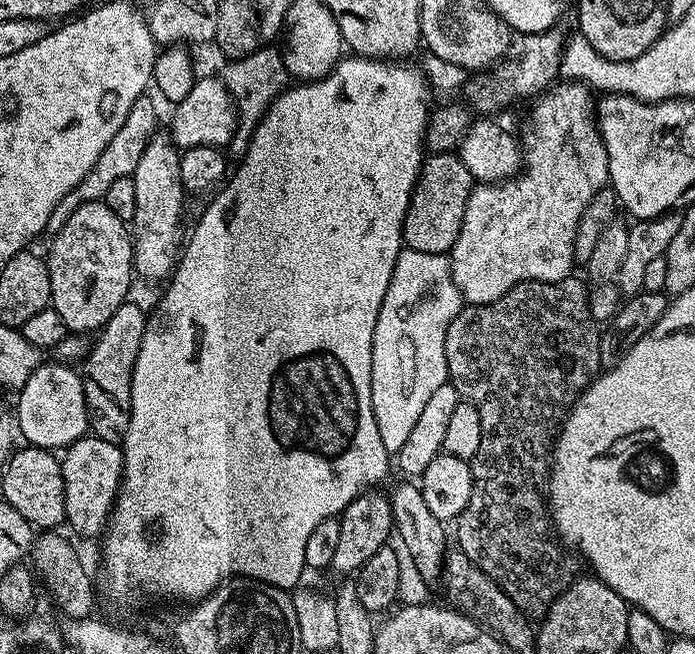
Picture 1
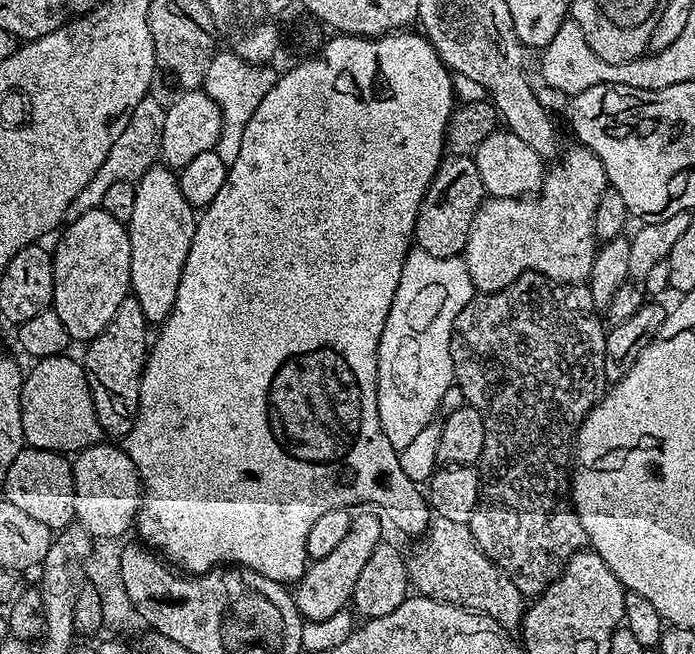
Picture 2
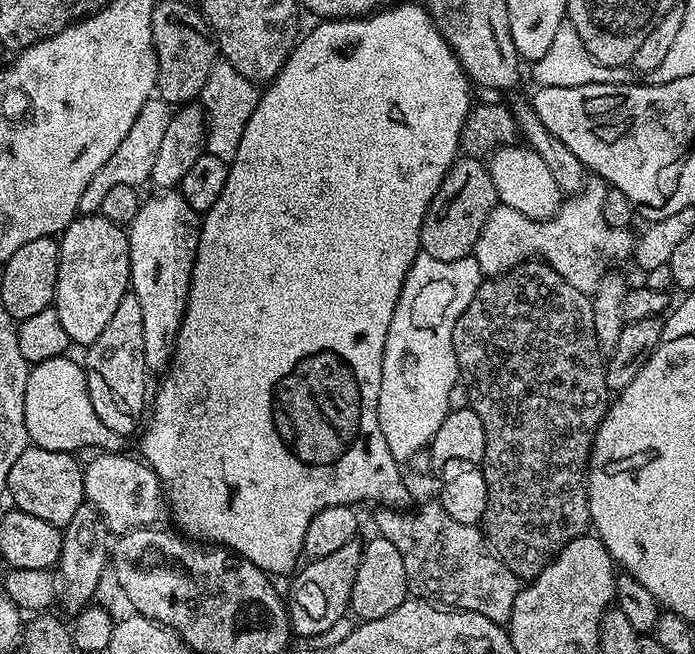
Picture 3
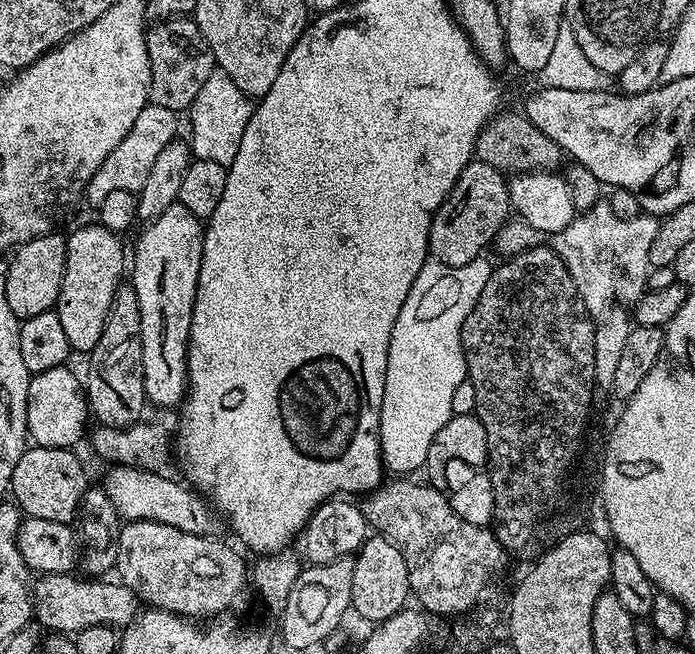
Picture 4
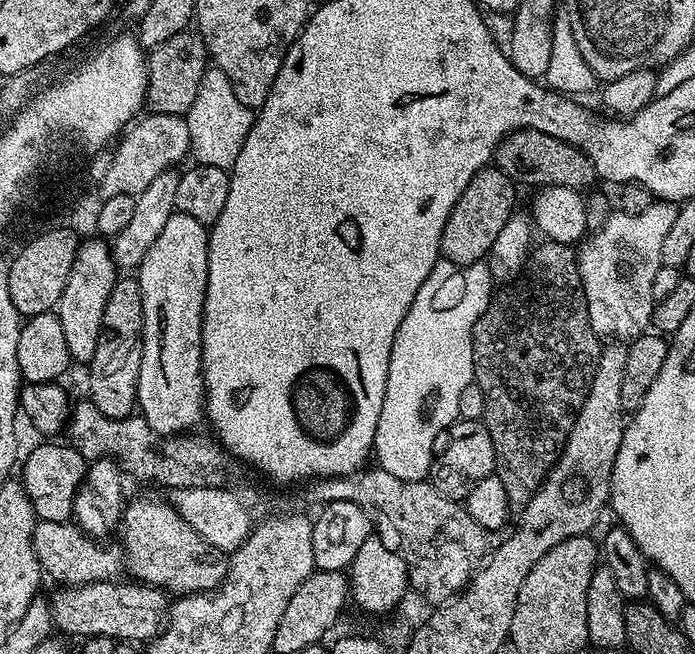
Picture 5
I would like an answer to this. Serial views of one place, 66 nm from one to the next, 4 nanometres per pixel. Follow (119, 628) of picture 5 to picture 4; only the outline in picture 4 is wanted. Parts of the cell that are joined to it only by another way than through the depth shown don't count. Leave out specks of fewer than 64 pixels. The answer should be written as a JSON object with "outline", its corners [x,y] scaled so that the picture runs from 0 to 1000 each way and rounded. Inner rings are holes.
{"outline":[[[72,875],[59,879],[53,885],[58,888],[45,894],[49,948],[59,962],[75,969],[111,969],[135,957],[183,957],[196,946],[199,913],[181,894],[171,890],[154,893],[157,888],[150,884],[108,887],[106,882],[95,875]]]}

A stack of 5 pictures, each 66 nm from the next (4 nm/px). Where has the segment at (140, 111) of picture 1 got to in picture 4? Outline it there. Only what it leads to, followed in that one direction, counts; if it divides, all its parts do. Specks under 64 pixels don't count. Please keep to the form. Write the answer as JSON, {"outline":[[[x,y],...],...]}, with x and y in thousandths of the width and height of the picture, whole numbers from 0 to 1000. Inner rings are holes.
{"outline":[[[214,157],[199,174],[199,182],[193,193],[187,193],[187,205],[158,229],[158,242],[141,254],[135,272],[129,272],[124,289],[124,306],[132,310],[132,315],[141,315],[164,291],[187,291],[200,295],[204,284],[210,284],[210,271],[216,266],[216,254],[227,243],[227,235],[239,229],[239,223],[250,213],[255,213],[253,202],[255,173],[239,168],[239,162],[227,162]]]}

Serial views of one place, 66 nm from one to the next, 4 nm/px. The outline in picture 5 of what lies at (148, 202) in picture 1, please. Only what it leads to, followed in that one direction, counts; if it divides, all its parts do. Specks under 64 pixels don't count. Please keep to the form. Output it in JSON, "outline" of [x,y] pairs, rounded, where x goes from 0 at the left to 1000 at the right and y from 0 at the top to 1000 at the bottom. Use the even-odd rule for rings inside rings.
{"outline":[[[249,324],[233,358],[222,364],[222,376],[210,382],[199,411],[204,437],[204,474],[207,476],[207,534],[199,578],[196,615],[200,635],[232,670],[271,664],[286,642],[295,641],[294,561],[291,560],[291,480],[299,442],[299,358],[301,350],[285,333],[273,333],[260,324]]]}

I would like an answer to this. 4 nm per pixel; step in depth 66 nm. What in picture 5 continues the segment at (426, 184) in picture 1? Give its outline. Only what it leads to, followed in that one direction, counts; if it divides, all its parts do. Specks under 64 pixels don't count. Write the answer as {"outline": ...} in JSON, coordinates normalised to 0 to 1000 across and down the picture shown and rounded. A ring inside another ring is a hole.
{"outline":[[[704,254],[695,257],[688,266],[682,266],[682,272],[676,272],[676,284],[671,284],[671,291],[665,291],[665,303],[659,303],[653,321],[647,321],[647,333],[642,333],[642,346],[636,352],[633,370],[635,393],[646,398],[649,404],[663,407],[692,402],[706,385],[711,364],[717,364],[722,346],[728,346],[731,335],[744,323],[742,292],[745,292],[744,283],[721,257]]]}

